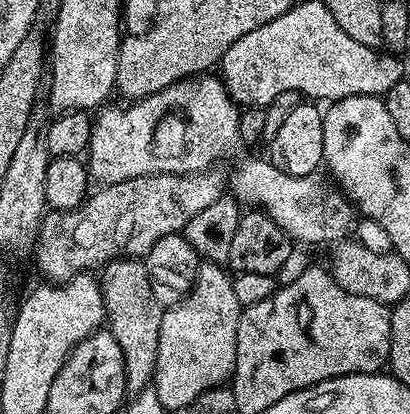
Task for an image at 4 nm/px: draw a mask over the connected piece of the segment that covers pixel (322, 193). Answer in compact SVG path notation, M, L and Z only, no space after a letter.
M268 159L245 161L238 165L231 179L231 193L245 207L256 207L273 220L283 232L289 234L294 242L306 241L309 245L321 245L324 241L340 243L350 236L355 229L355 206L332 180L324 181L321 175L303 175L292 177L273 166Z

